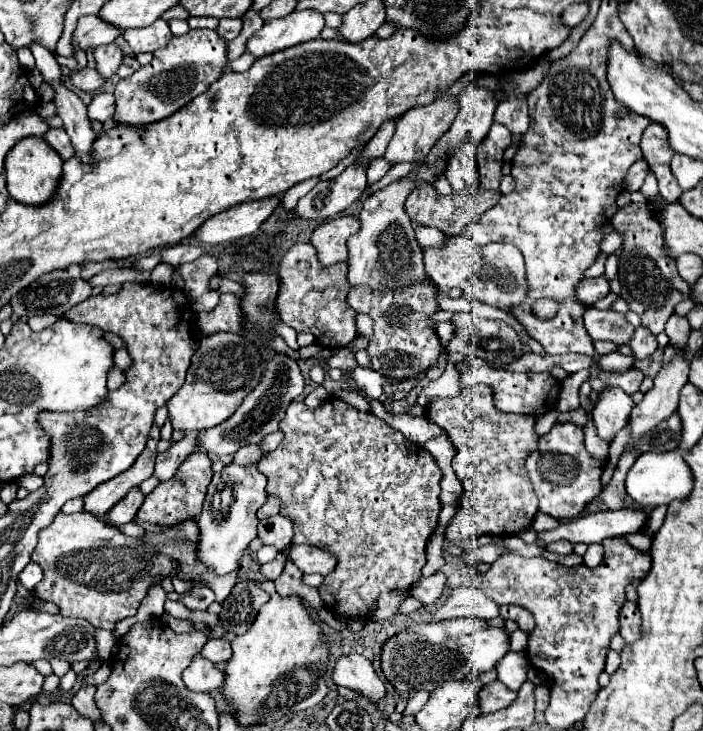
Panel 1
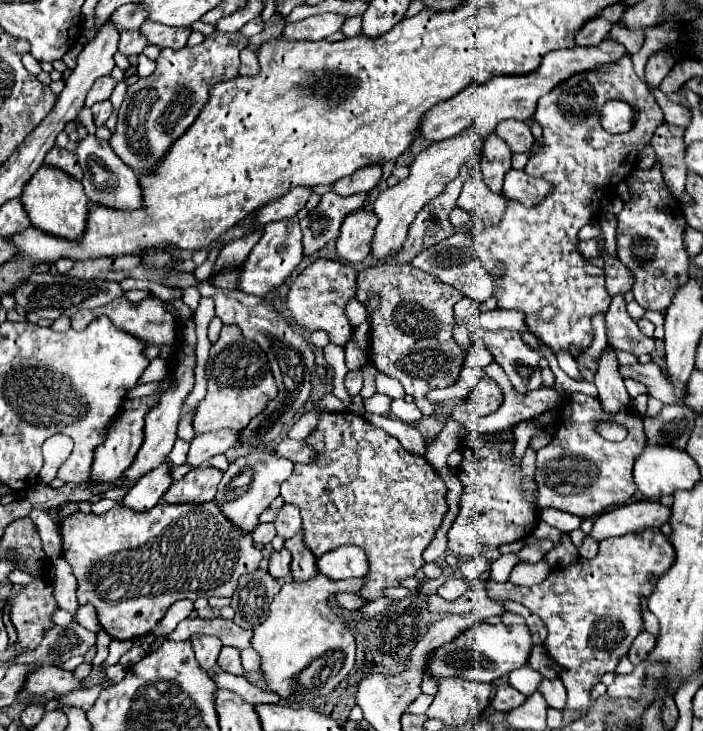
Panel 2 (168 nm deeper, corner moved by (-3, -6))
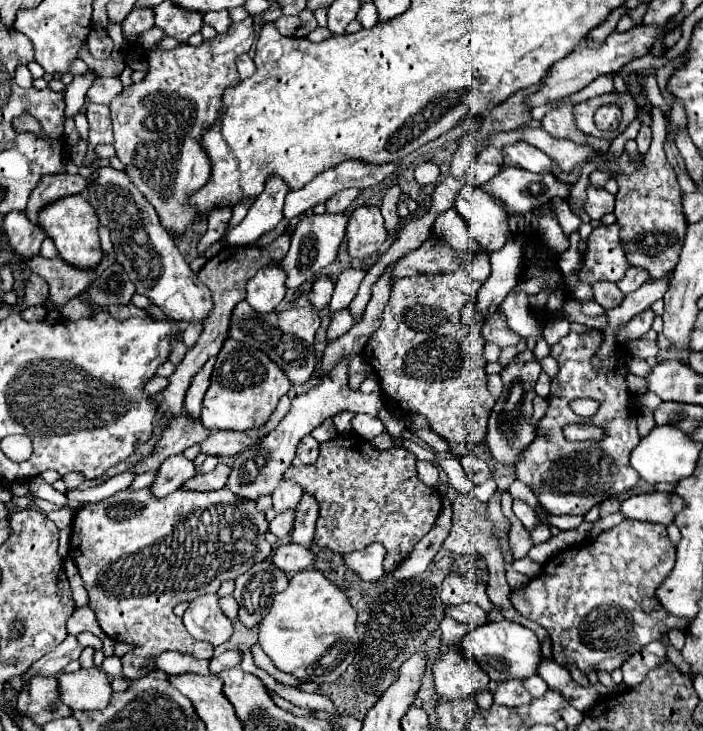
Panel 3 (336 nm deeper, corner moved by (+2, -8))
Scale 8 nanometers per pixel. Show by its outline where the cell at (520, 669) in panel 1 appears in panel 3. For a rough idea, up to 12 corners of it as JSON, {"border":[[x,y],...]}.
{"border":[[539,675],[521,683],[533,697],[547,691],[547,683]]}

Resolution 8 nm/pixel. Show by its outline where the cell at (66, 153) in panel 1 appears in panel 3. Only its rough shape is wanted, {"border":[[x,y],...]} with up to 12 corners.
{"border":[[71,173],[45,175],[25,215],[37,223],[47,203],[83,193],[87,181]]}

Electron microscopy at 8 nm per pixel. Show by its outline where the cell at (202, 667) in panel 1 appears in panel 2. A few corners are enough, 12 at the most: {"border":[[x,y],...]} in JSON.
{"border":[[192,635],[198,663],[214,669],[222,641],[212,635]]}

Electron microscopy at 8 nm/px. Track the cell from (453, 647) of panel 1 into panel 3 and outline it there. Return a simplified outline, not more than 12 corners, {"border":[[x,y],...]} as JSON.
{"border":[[501,619],[471,629],[461,651],[491,681],[535,673],[533,631]]}

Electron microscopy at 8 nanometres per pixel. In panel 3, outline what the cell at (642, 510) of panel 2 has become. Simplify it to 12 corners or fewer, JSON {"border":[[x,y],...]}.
{"border":[[673,493],[635,495],[621,503],[623,519],[673,523],[685,503]]}

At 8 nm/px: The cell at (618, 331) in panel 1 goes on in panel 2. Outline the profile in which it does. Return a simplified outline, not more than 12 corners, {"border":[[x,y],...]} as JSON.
{"border":[[614,295],[606,313],[608,343],[614,349],[652,353],[656,339],[634,327],[624,295]]}

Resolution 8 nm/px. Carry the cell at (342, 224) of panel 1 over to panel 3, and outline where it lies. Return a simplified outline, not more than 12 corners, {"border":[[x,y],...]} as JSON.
{"border":[[379,207],[349,217],[349,257],[365,261],[387,237]]}

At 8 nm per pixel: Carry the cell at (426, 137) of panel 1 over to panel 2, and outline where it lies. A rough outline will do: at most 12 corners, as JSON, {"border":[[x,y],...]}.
{"border":[[614,39],[550,51],[540,69],[492,77],[426,113],[422,137],[488,137],[528,121],[542,95],[628,55]]}

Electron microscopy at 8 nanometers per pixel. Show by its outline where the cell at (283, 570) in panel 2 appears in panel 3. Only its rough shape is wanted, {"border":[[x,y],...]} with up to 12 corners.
{"border":[[289,543],[275,547],[271,561],[293,575],[313,567],[315,555]]}

